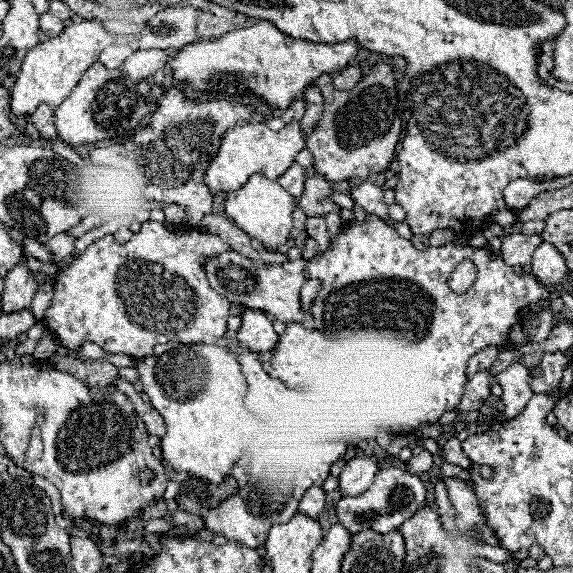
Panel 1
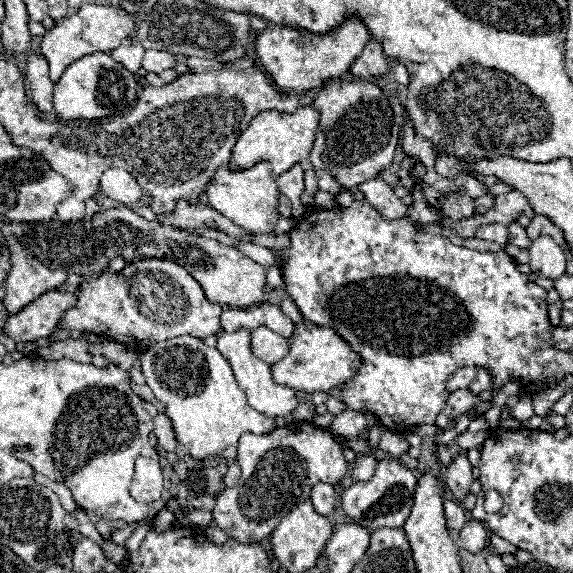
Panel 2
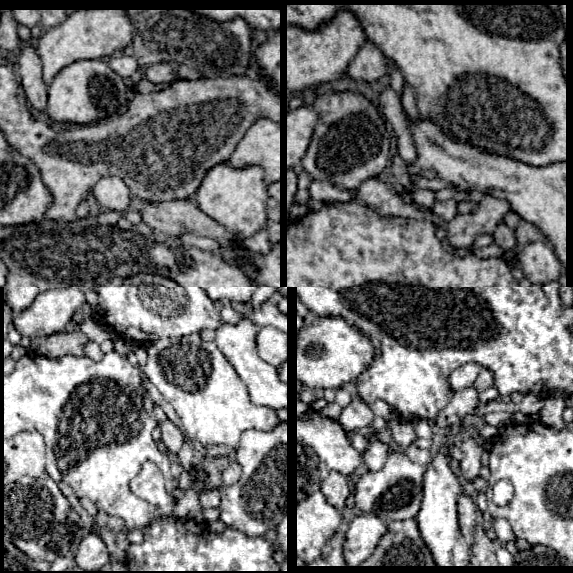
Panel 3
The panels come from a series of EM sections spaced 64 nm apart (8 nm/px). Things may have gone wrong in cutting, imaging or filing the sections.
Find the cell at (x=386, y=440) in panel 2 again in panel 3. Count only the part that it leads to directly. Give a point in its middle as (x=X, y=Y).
(x=403, y=432)

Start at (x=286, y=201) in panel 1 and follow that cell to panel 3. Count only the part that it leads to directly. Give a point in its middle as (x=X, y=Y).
(x=235, y=197)

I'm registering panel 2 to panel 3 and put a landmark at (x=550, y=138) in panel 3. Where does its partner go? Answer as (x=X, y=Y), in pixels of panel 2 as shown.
(x=557, y=133)

